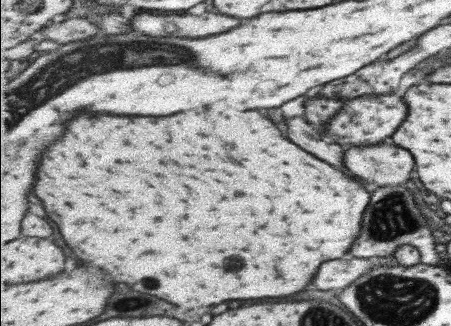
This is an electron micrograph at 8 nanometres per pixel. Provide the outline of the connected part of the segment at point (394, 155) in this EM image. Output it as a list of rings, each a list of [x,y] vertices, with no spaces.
[[[386,143],[350,147],[345,153],[344,165],[352,178],[362,184],[374,182],[378,187],[404,184],[416,169],[408,149]]]

